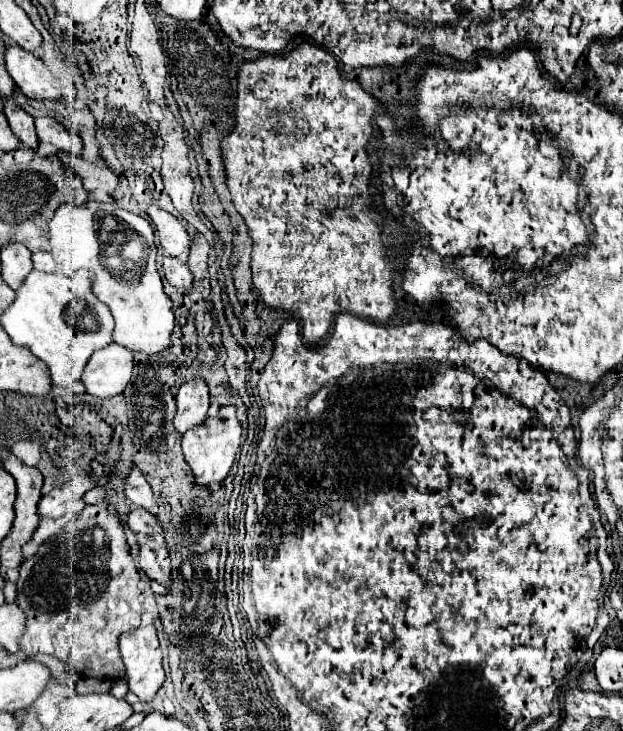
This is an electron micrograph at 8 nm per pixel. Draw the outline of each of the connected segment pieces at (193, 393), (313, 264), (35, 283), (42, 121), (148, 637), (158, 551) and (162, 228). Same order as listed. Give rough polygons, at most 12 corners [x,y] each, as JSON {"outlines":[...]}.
{"outlines":[[[191,378],[177,390],[175,430],[201,424],[209,388]],[[303,42],[239,68],[253,286],[323,340],[395,314],[379,102]],[[33,270],[1,324],[47,364],[81,380],[111,344],[113,316],[89,272]],[[35,118],[39,142],[71,156],[83,152],[81,136],[53,118]],[[155,626],[121,634],[129,690],[151,702],[165,682]],[[147,538],[139,566],[151,580],[171,588],[169,552]],[[157,206],[147,214],[167,256],[189,252],[191,238],[173,214]]]}

